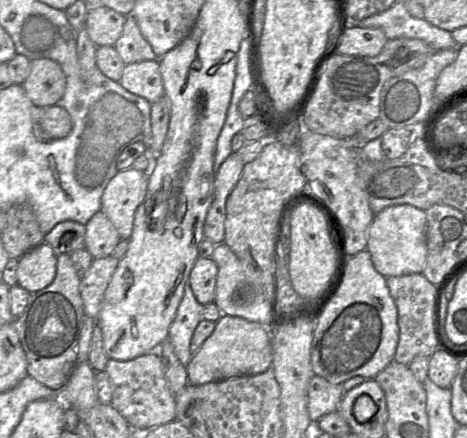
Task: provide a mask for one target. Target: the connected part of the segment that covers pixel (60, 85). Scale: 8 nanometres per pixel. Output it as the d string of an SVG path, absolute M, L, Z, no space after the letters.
M40 58L31 61L28 76L22 84L37 107L60 104L66 89L66 75L59 63Z

